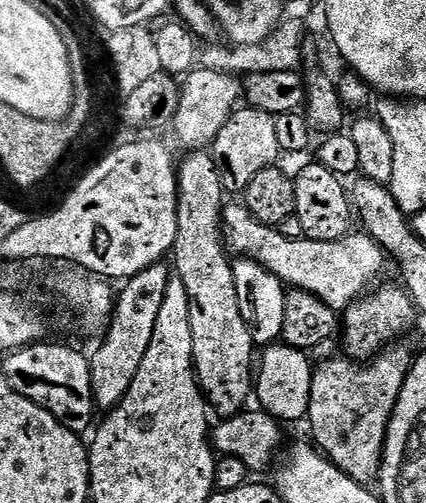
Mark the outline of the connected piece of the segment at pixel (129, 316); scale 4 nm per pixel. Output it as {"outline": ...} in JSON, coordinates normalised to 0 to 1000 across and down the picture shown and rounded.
{"outline":[[[373,521],[347,529],[347,537],[308,549],[284,567],[286,583],[275,583],[268,616],[246,646],[249,670],[211,708],[221,801],[232,813],[270,811],[296,789],[310,767],[310,751],[319,751],[319,736],[329,736],[329,720],[338,720],[338,704],[347,704],[357,656],[366,656],[366,630],[385,600],[385,577],[404,547],[401,535],[392,527],[390,535],[385,527],[387,523]]]}

